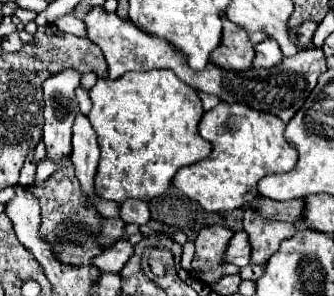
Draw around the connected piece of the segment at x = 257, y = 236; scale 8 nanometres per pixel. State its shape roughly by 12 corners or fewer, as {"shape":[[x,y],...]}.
{"shape":[[247,209],[251,263],[263,265],[297,229]]}

